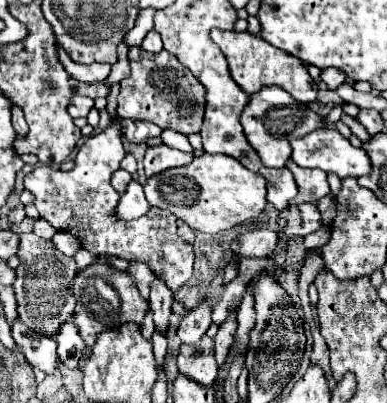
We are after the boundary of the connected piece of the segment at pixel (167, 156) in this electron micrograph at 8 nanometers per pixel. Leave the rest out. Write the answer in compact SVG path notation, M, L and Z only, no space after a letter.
M159 144L159 146L147 148L143 166L145 166L145 174L153 176L153 174L159 174L159 172L163 172L167 168L189 164L189 160L193 160L193 154L187 154L187 152L169 148L165 144Z

